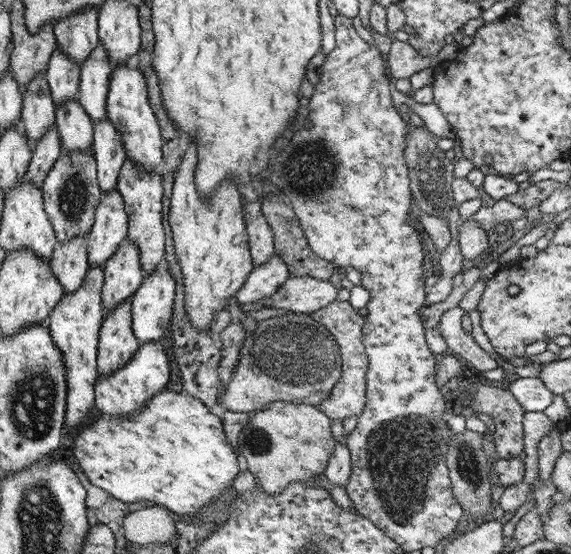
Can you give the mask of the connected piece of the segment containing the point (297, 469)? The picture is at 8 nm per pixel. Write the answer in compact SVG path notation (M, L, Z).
M276 400L274 404L248 414L252 418L238 434L236 450L266 494L280 494L290 482L308 482L310 478L326 472L336 442L330 434L330 418L322 410L310 404Z

